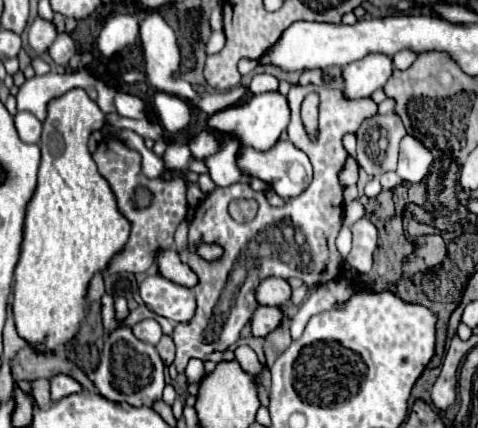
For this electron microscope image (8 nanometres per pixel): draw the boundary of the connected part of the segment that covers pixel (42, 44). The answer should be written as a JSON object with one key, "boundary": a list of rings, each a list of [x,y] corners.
{"boundary":[[[36,19],[30,25],[28,31],[28,43],[36,53],[44,53],[56,39],[56,27],[52,21],[44,21],[44,19]]]}

